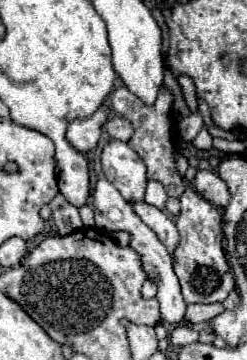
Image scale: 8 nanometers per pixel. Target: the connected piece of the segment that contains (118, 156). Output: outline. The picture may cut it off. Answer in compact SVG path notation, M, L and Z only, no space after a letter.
M109 141L101 153L105 177L119 189L129 203L143 201L145 197L145 165L143 159L123 141Z

